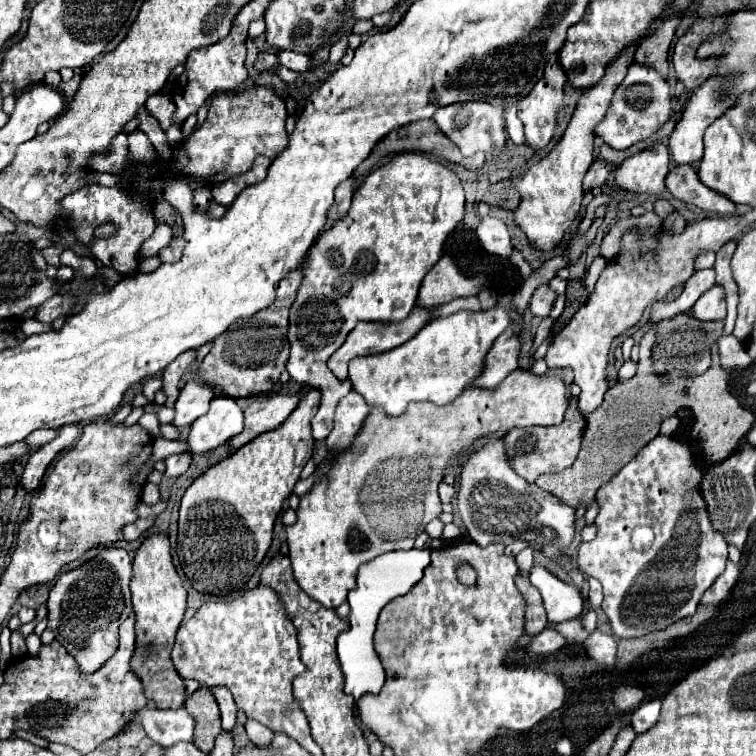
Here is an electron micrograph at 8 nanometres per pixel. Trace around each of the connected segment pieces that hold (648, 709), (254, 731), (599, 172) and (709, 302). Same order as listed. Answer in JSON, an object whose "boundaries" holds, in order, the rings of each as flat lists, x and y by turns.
{"boundaries":[[[650,700,650,702,644,702,640,704,640,708,636,708,632,712,632,728,642,734,646,730,650,730,656,720,660,716,660,700]],[[248,720,248,722,246,722,246,732,248,732,248,738,250,738,256,746,260,746,260,748,270,746,272,740,274,740,274,732,272,732,270,728,254,722,254,720]],[[596,160,596,162,590,166,588,174,584,176,584,190,602,186,602,184,610,178,610,174,612,174,612,166,610,166,608,162,604,162,604,160]],[[714,284,708,292,704,292,704,296,700,296,692,306,690,316,696,316,700,320,724,320,726,318,724,288,720,288,720,284]]]}

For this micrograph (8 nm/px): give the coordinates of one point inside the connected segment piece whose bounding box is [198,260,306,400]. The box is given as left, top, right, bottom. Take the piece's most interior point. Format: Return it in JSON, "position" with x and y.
{"position":[243,363]}

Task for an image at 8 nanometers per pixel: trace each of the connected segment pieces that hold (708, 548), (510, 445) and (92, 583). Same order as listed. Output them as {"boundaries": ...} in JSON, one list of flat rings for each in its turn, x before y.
{"boundaries":[[[656,436,596,492,600,502,600,514,596,518,598,536,592,542,580,544,578,568,604,586,602,610,618,638,646,636,692,616,702,594,724,572,728,546,724,544,724,536,716,532,708,520,706,504,698,488,700,474,702,468,698,466,690,444,678,442,670,436]],[[578,398,570,400,570,406,566,410,566,418,558,426,552,426,552,428,542,428,542,426,512,428,504,436,504,444,506,444,506,452,510,456,510,464,512,464,514,472,518,472,518,476,522,476,530,484,540,474,562,472,564,468,568,468,576,460,576,456,580,452,580,440,582,440,584,428,586,428,586,422,578,410]],[[104,548,92,562,72,570,64,572,54,588,50,590,48,598,48,628,56,632,56,640,64,644,64,648,76,658,76,666,80,668,80,674,92,674,98,668,108,662,108,658,114,656,118,648,118,626,126,620,126,616,132,612,130,604,130,574,132,574,132,560,124,548]]]}

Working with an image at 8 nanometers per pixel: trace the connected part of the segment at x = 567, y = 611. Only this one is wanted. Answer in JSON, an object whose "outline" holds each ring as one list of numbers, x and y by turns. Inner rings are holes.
{"outline":[[534,566,530,570,530,582,542,594,550,622,566,622,580,618,584,608,584,598,576,586,558,580,542,566]]}

